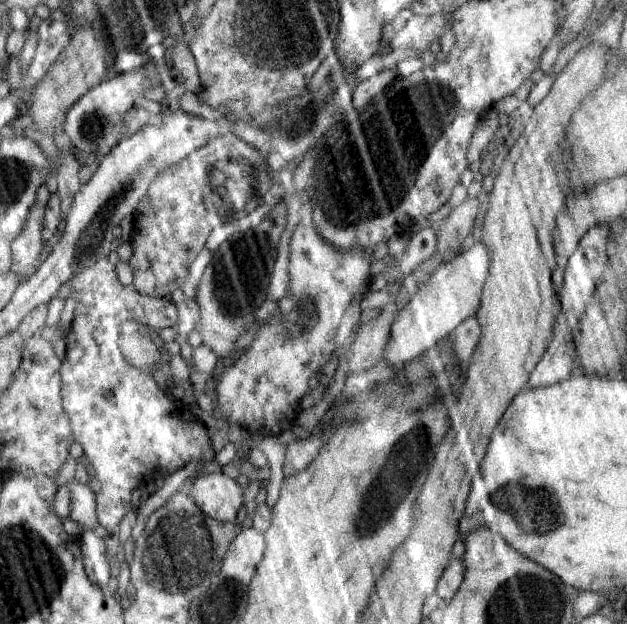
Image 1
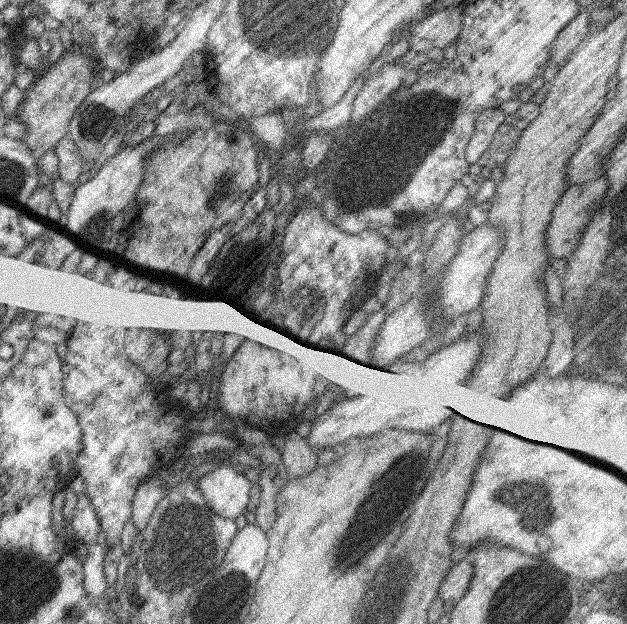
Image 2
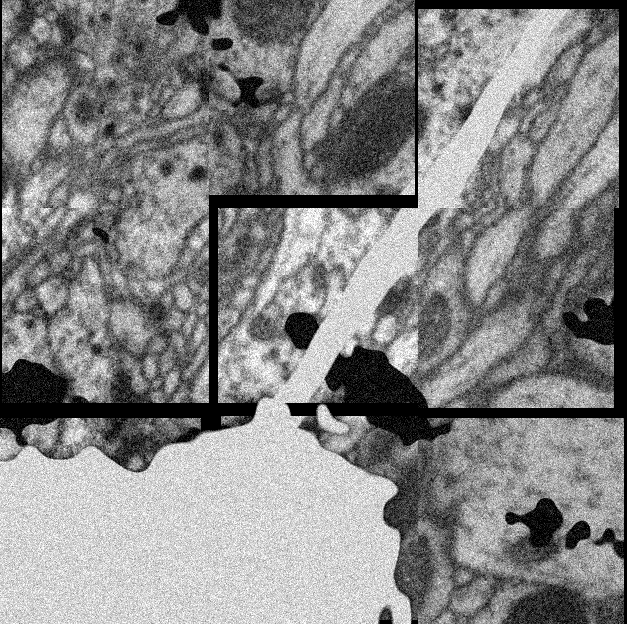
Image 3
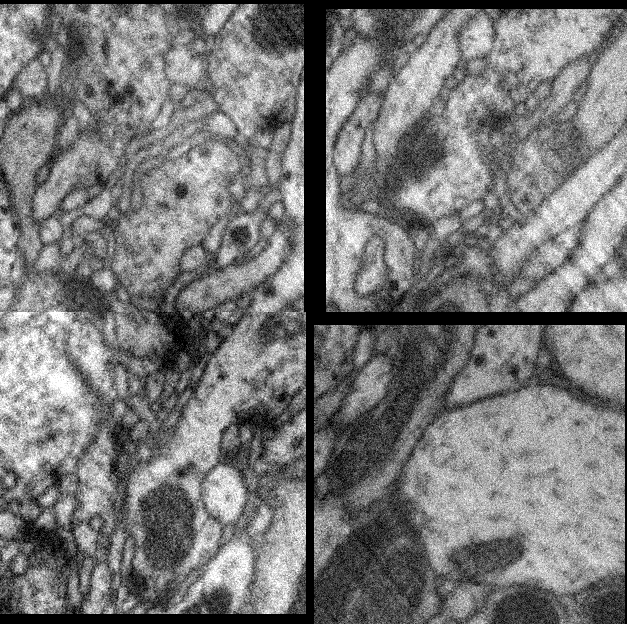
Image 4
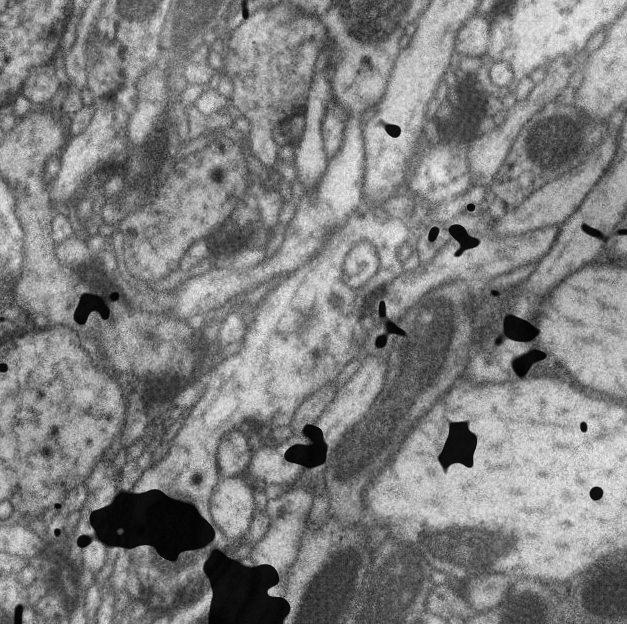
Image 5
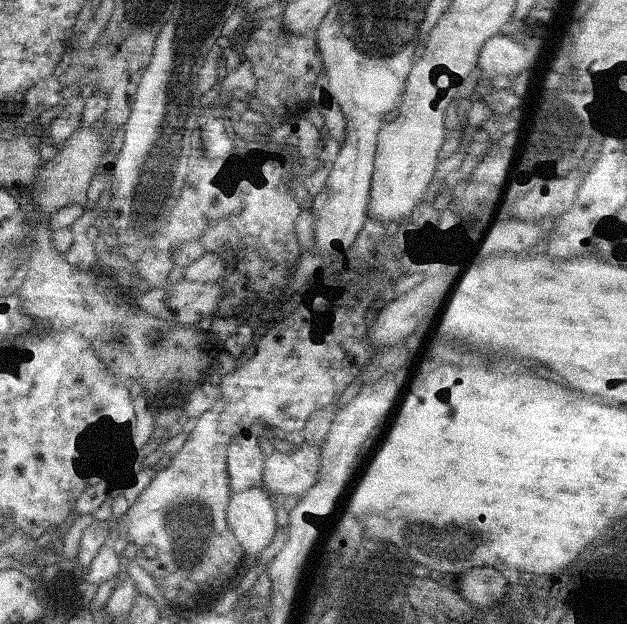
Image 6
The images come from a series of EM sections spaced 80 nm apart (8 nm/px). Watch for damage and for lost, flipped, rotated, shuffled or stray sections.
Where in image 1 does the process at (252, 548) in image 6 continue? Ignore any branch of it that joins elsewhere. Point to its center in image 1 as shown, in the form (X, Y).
(218, 497)

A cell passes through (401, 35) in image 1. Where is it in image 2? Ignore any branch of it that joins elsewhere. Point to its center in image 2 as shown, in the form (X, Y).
(437, 31)

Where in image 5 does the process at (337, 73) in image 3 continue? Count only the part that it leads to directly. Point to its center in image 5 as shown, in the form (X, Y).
(332, 131)

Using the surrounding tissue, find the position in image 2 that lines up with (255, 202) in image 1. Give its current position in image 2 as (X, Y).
(251, 200)

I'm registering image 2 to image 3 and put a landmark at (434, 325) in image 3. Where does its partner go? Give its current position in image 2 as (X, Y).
(434, 313)

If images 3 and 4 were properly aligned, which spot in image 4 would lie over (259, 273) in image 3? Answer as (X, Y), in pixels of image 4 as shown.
(251, 296)

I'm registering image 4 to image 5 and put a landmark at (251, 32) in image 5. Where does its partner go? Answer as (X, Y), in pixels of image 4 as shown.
(241, 35)

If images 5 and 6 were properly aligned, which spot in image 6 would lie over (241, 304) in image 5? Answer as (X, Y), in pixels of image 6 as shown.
(251, 308)

